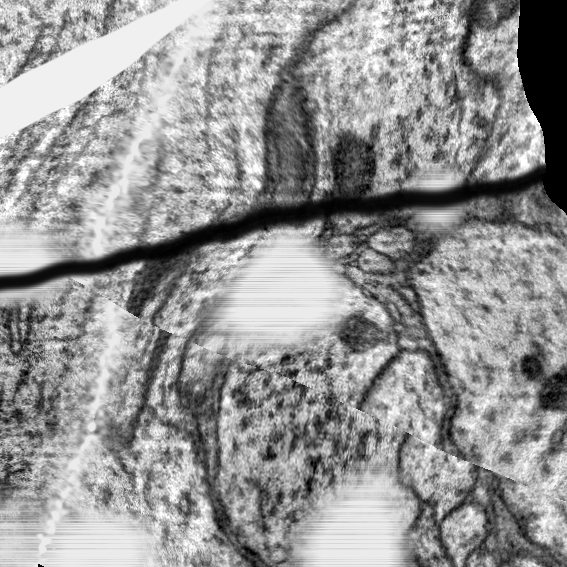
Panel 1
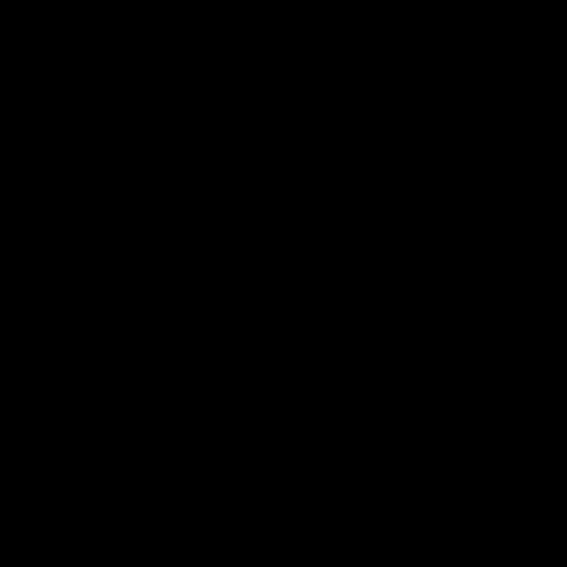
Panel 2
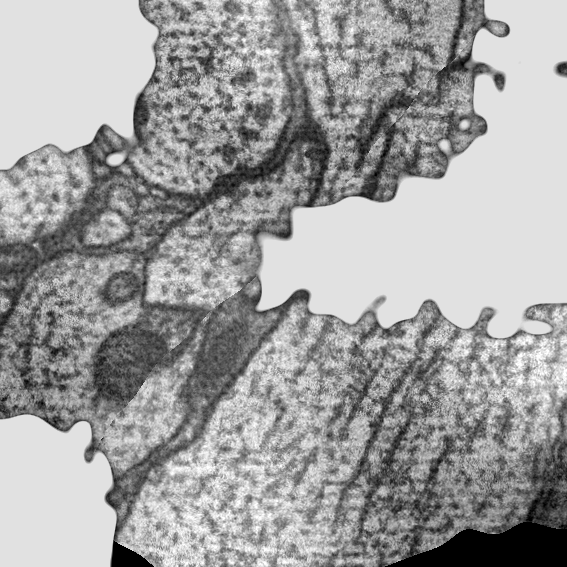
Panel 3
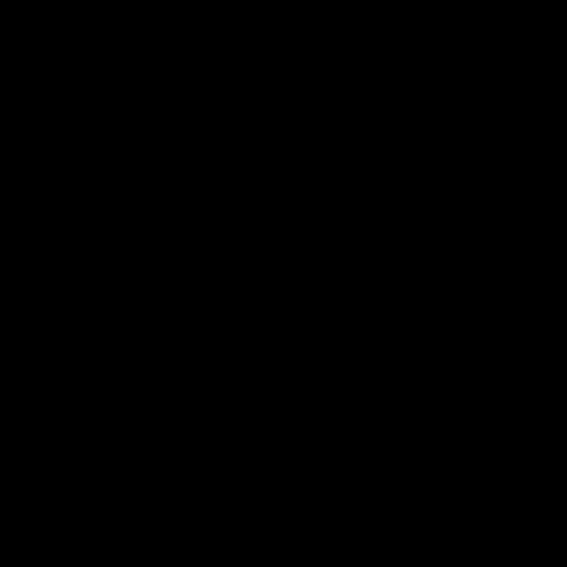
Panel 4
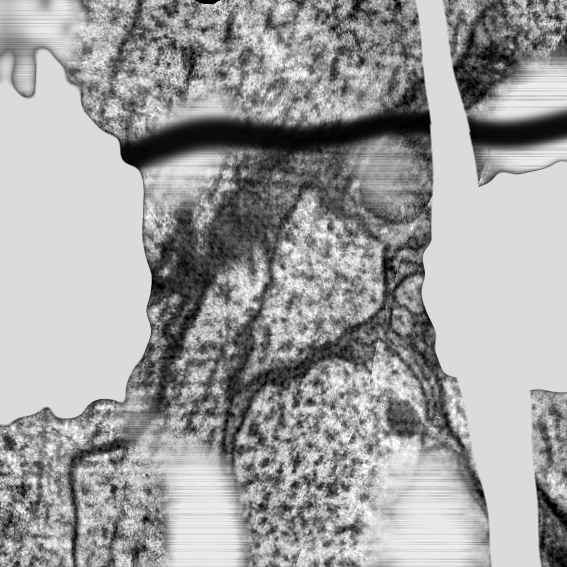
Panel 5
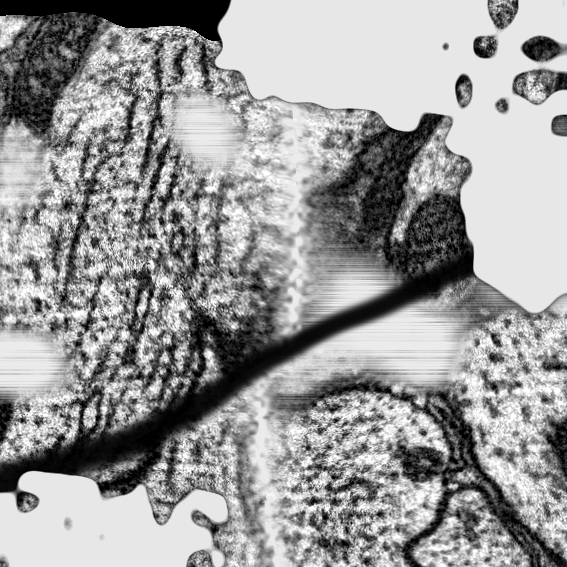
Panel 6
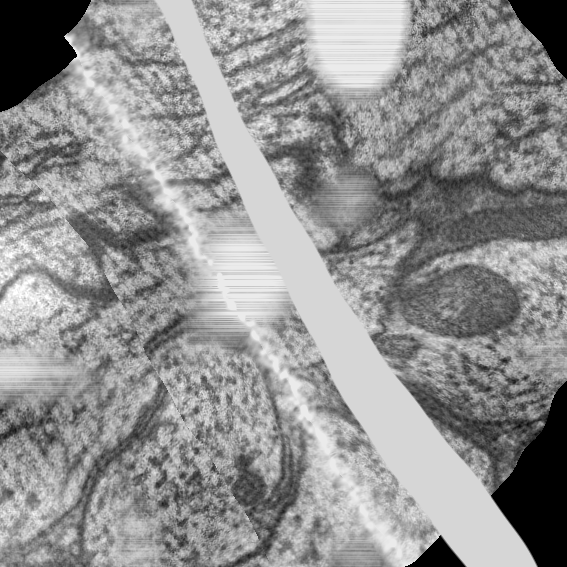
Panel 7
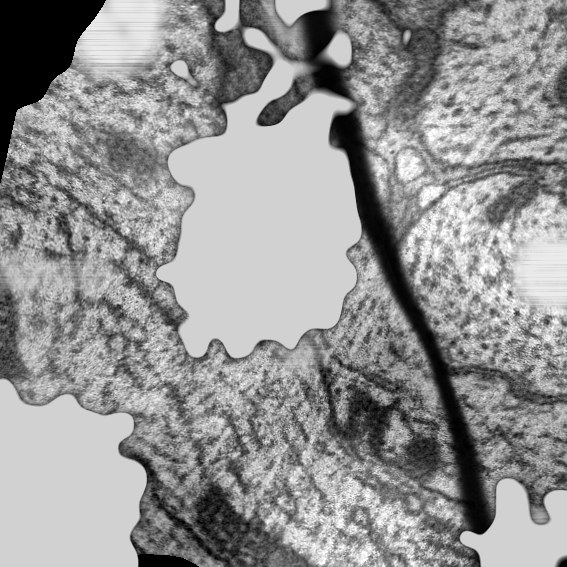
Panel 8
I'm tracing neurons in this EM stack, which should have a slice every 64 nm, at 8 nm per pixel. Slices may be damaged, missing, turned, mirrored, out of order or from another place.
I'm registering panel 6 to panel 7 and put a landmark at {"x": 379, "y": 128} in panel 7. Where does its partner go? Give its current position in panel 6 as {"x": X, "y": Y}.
{"x": 220, "y": 229}

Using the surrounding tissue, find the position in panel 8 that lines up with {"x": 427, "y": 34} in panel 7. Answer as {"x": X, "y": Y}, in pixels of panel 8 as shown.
{"x": 140, "y": 222}

